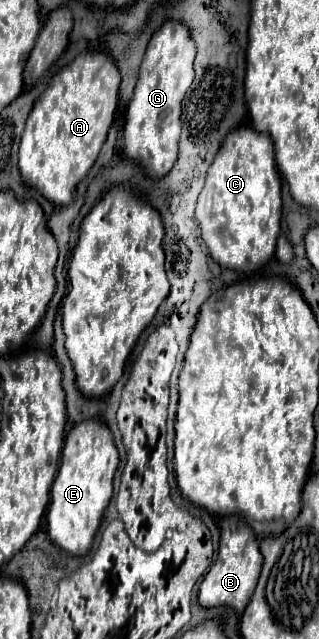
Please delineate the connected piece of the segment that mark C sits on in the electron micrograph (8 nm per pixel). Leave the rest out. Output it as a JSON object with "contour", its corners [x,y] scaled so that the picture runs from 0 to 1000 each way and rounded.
{"contour":[[[743,199],[712,211],[674,255],[655,261],[611,340],[661,402],[712,421],[781,427],[862,399],[881,362],[881,277],[843,211],[793,199]]]}

